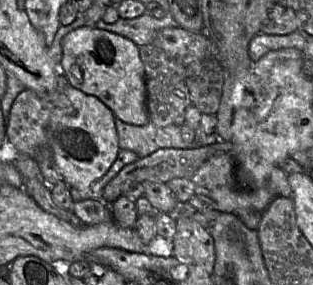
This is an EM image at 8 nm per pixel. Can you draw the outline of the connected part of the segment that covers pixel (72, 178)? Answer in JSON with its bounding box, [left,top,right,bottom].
[47,82,120,190]

